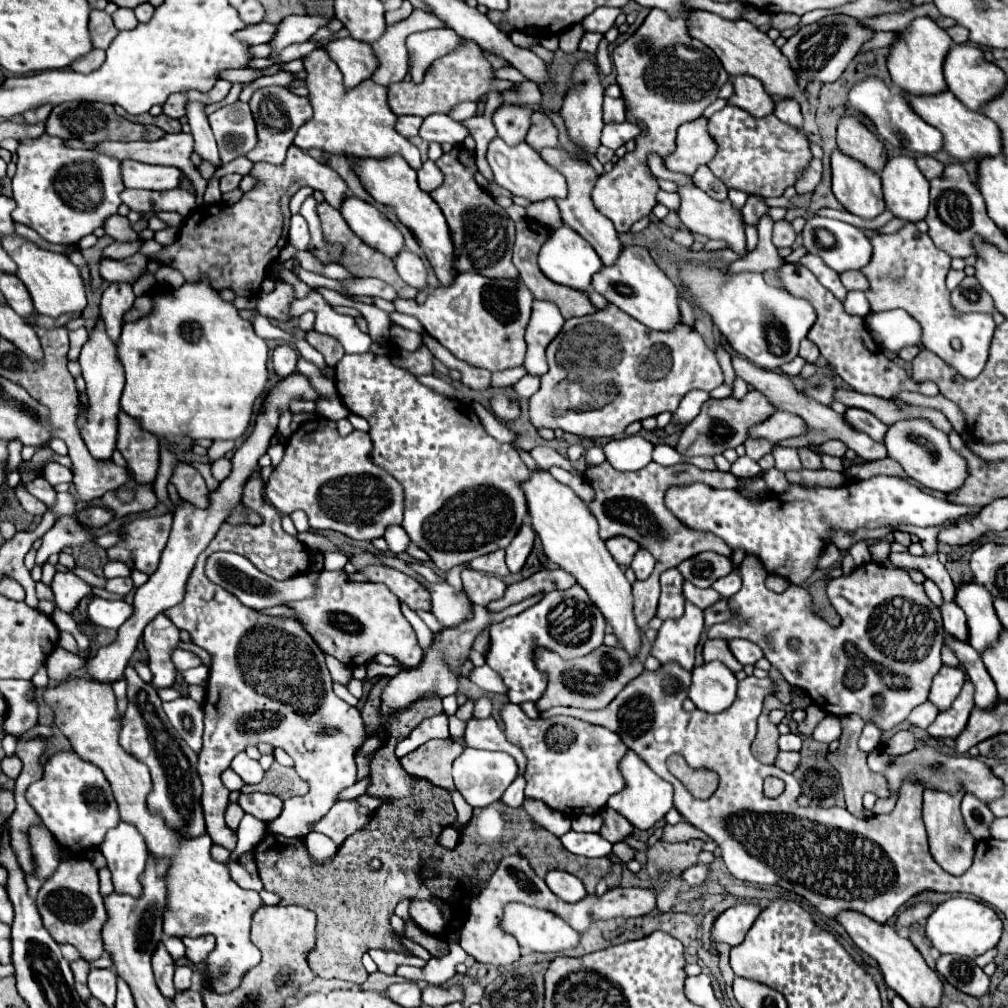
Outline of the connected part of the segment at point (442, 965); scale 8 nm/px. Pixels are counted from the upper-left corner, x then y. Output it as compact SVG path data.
M447 939L447 943L449 943L449 953L447 955L443 955L439 959L437 957L429 959L429 963L423 969L401 965L397 969L397 975L405 977L409 981L415 981L415 983L427 981L429 985L441 987L443 983L447 983L451 977L457 975L455 967L467 959L467 953L461 949L461 945L457 941Z

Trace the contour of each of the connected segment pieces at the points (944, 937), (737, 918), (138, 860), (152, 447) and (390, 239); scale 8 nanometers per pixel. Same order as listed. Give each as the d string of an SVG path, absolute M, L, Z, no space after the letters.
M951 897L937 905L937 909L929 915L925 923L925 937L939 953L955 953L965 957L979 957L985 951L993 949L1001 937L1001 919L987 905L967 899L967 897Z
M737 903L725 909L713 923L709 953L717 953L717 947L721 943L727 943L729 947L741 943L763 909L765 903Z
M119 823L117 829L107 833L99 849L107 859L115 891L121 895L141 897L141 875L149 857L141 833L129 823Z
M123 411L117 417L117 423L117 449L127 459L135 479L139 483L155 481L159 463L159 439L149 435L149 431L141 431L141 427L137 427L137 419L129 419L129 415Z
M345 197L339 211L351 227L351 231L363 243L381 251L389 259L395 259L401 253L401 249L405 249L401 231L371 203L365 203L357 197Z

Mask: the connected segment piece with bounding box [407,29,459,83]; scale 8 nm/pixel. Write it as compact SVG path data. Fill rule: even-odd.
M429 29L413 33L413 37L407 39L407 51L409 51L409 73L414 83L420 83L423 73L439 57L437 49L443 49L441 55L453 51L459 43L459 35L451 29Z

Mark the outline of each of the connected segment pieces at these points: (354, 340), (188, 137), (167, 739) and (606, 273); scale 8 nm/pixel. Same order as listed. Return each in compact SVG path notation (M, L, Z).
M329 305L329 311L323 309L321 313L323 317L315 317L315 325L313 329L319 333L329 333L331 337L337 337L337 341L343 345L346 354L367 353L371 349L371 337L367 333L363 333L355 319L351 315L343 315L333 311L333 307Z
M167 133L157 141L135 141L135 143L121 143L121 141L101 141L93 151L101 151L101 155L115 157L119 161L133 159L151 165L171 165L181 169L193 179L196 190L196 204L204 204L203 195L207 181L201 179L199 171L195 171L189 155L193 151L193 135L191 133Z
M133 667L125 669L125 679L127 679L129 705L123 717L123 729L119 741L133 757L145 763L151 771L153 791L149 795L149 807L155 813L163 813L165 821L177 831L185 835L203 835L205 821L201 811L201 781L195 769L197 753L183 743L177 731L173 731L173 725L169 723L161 707L161 699L157 691L149 683L143 683Z
M627 245L621 249L617 263L613 267L603 267L591 283L591 289L601 293L609 303L617 305L627 315L641 321L645 327L655 331L669 331L679 325L679 307L677 297L679 291L671 283L671 279L657 267L653 257L645 247Z

